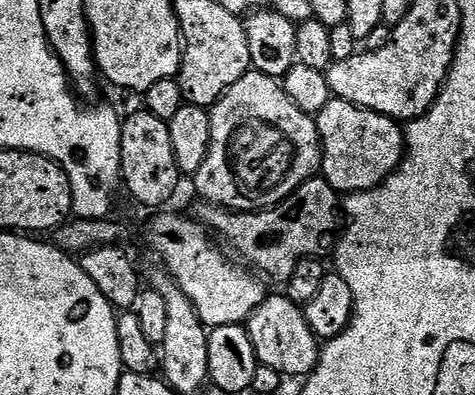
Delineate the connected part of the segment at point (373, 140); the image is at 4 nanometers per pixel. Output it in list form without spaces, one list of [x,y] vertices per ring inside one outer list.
[[[334,97],[328,102],[326,109],[322,109],[322,113],[315,116],[315,121],[320,134],[322,175],[338,193],[369,191],[379,187],[400,168],[406,158],[405,128],[397,120],[386,117],[382,113],[374,113],[365,107],[350,105],[346,101]]]

